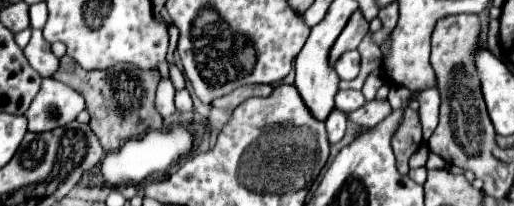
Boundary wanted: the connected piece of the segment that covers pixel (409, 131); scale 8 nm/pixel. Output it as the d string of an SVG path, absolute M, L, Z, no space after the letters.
M408 107L402 115L402 121L400 121L396 133L392 135L392 149L396 155L396 167L402 175L408 173L408 159L412 153L418 151L420 143L422 143L422 129L420 129L418 113Z

